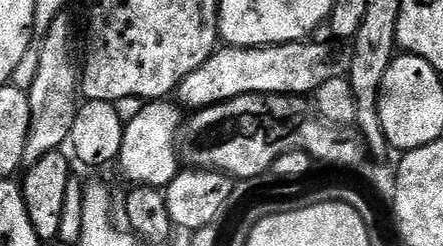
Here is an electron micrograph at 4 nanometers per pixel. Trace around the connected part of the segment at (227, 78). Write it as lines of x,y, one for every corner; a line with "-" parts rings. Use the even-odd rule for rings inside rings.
313,42
274,43
271,47
222,46
177,84
176,98
186,108
200,109
240,95
308,96
334,74
328,49

